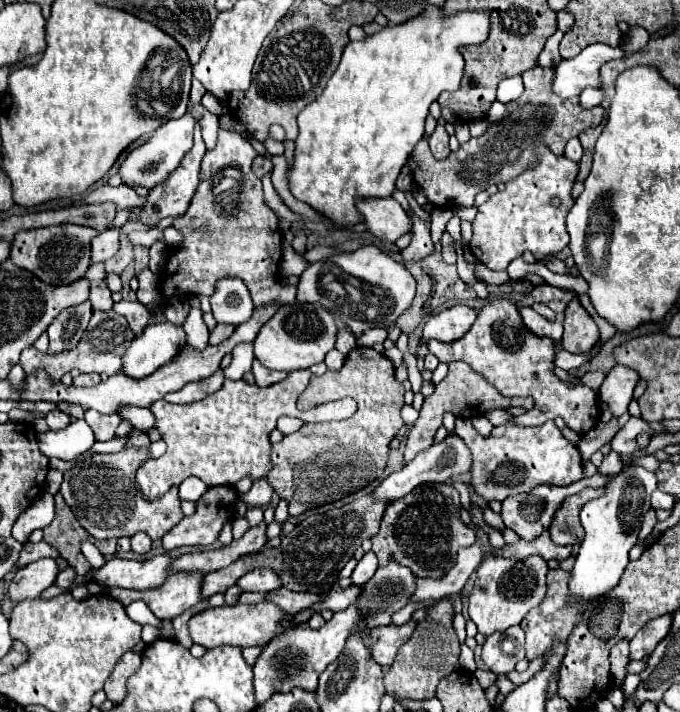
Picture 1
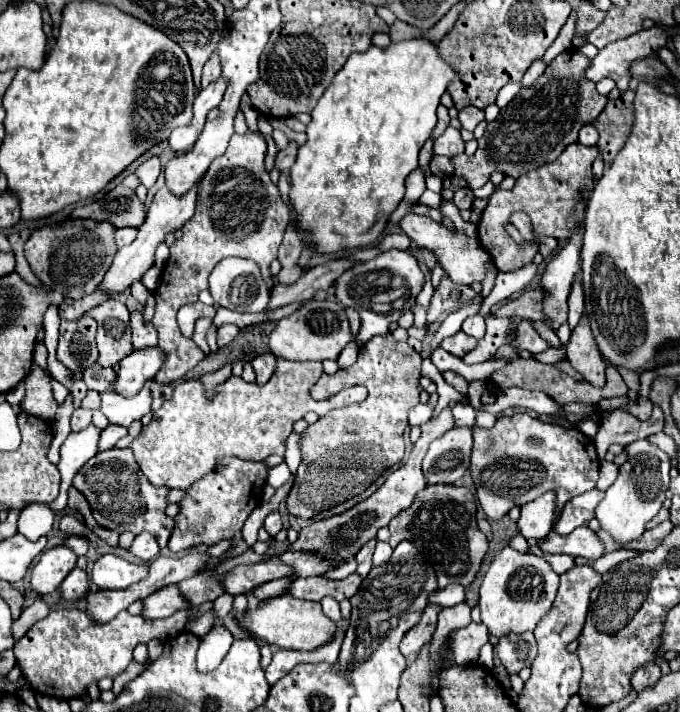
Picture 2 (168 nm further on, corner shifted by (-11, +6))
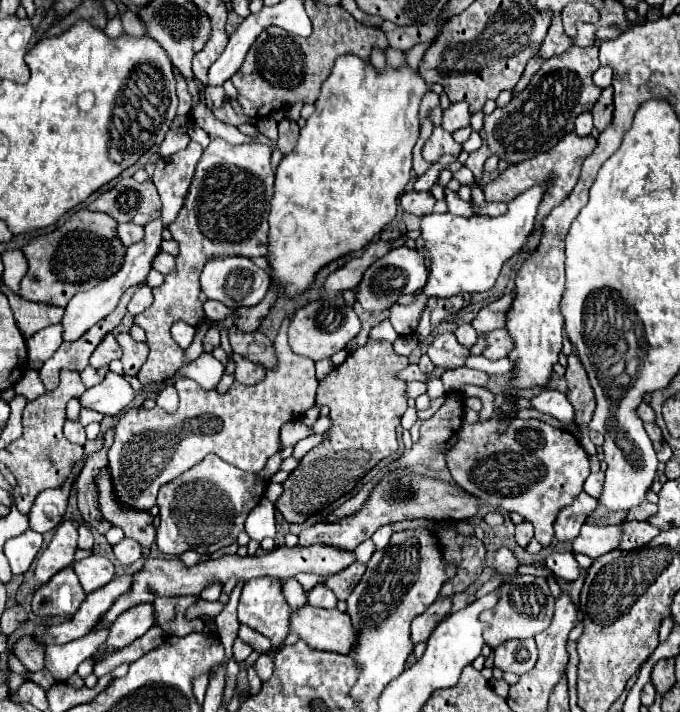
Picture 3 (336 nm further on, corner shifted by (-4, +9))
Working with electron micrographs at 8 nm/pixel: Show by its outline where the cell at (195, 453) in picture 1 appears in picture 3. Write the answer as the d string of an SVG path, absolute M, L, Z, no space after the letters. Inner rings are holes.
M286 322L278 330L274 352L276 366L254 386L234 382L228 392L220 394L216 388L204 390L198 382L180 376L174 382L180 396L176 414L166 414L158 406L152 410L132 408L122 414L116 424L114 444L108 450L108 466L112 468L112 480L124 504L150 510L156 504L160 486L196 466L210 452L246 472L264 468L266 460L280 450L282 424L302 418L304 412L315 405L318 388L315 362L296 356L288 348Z

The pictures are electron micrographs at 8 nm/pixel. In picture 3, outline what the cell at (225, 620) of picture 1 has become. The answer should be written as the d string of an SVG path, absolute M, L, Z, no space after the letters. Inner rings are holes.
M304 604L298 608L298 612L290 614L290 632L296 632L298 638L302 638L310 648L316 650L328 650L328 652L338 652L338 654L348 654L354 644L354 634L356 630L350 624L350 616L340 612L340 610L324 610L324 608L314 608L310 604Z

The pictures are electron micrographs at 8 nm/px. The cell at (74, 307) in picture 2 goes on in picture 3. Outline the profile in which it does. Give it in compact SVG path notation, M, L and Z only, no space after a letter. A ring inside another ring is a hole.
M2 284L2 290L8 296L14 316L16 316L16 322L18 322L18 328L22 330L22 334L26 338L30 338L34 332L38 332L50 324L60 322L64 316L64 308L60 308L60 306L42 304L42 302L28 302L28 300L16 296L14 292L10 292L4 284Z

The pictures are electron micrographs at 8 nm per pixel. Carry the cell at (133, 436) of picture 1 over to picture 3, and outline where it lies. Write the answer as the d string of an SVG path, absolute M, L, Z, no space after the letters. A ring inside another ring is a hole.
M108 428L106 430L106 438L104 438L104 448L100 452L96 452L94 456L88 458L84 470L80 472L78 476L78 492L76 492L76 498L78 498L78 510L84 518L84 522L94 528L96 532L100 534L106 534L110 530L110 524L100 516L100 510L98 510L98 504L96 504L96 484L94 484L94 474L96 474L96 468L102 468L108 458L108 448L112 446L114 441L114 428Z

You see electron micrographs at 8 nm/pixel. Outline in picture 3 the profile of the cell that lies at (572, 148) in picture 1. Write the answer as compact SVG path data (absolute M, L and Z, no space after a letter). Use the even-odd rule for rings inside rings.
M582 112L576 118L576 134L578 136L588 136L592 132L592 114L590 112Z

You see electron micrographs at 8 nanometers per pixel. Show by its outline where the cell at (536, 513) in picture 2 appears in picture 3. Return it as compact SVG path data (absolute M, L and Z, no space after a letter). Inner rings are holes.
M528 520L516 524L516 542L526 548L526 544L530 542L530 538L532 538L532 524Z

